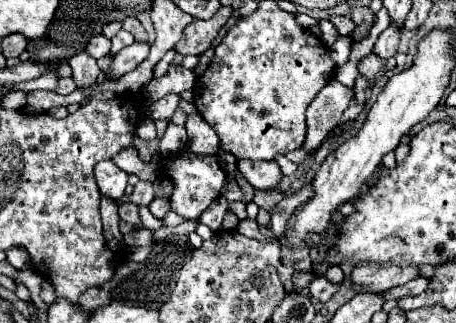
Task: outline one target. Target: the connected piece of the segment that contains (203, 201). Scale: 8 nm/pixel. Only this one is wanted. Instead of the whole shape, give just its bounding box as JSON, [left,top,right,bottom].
[158,148,227,220]

